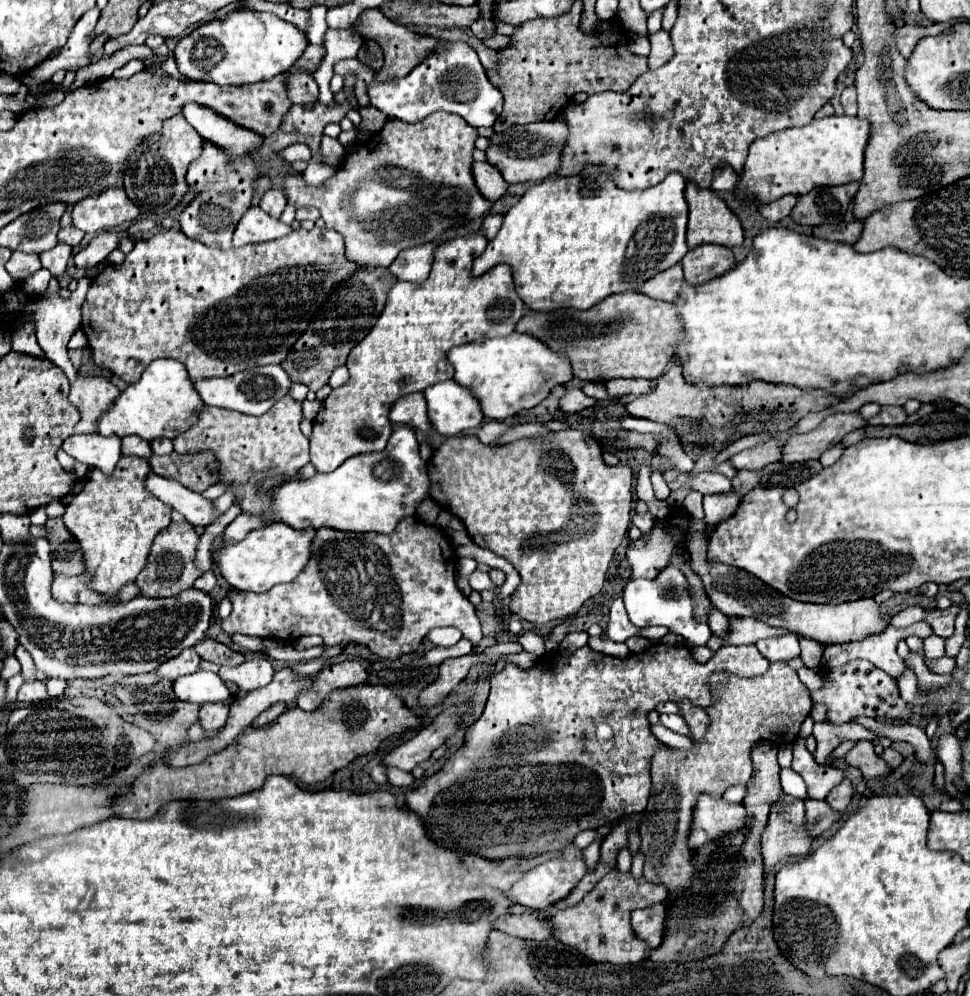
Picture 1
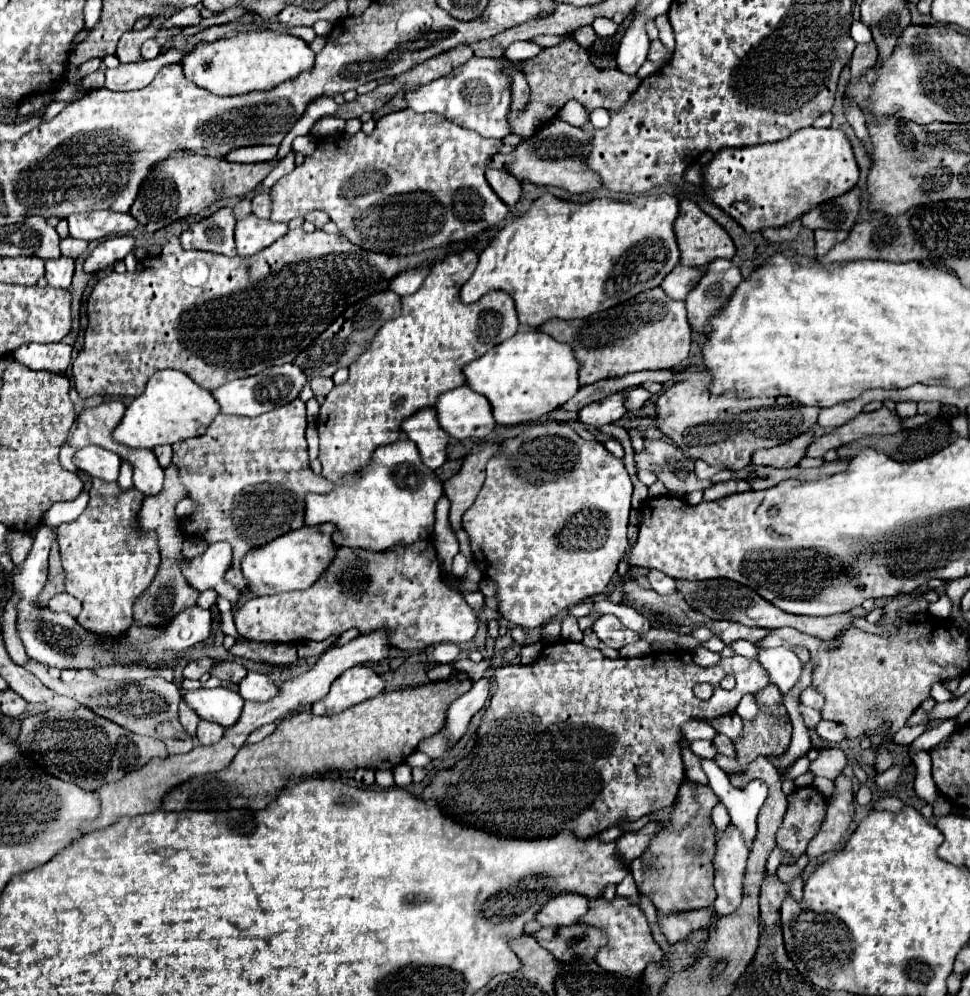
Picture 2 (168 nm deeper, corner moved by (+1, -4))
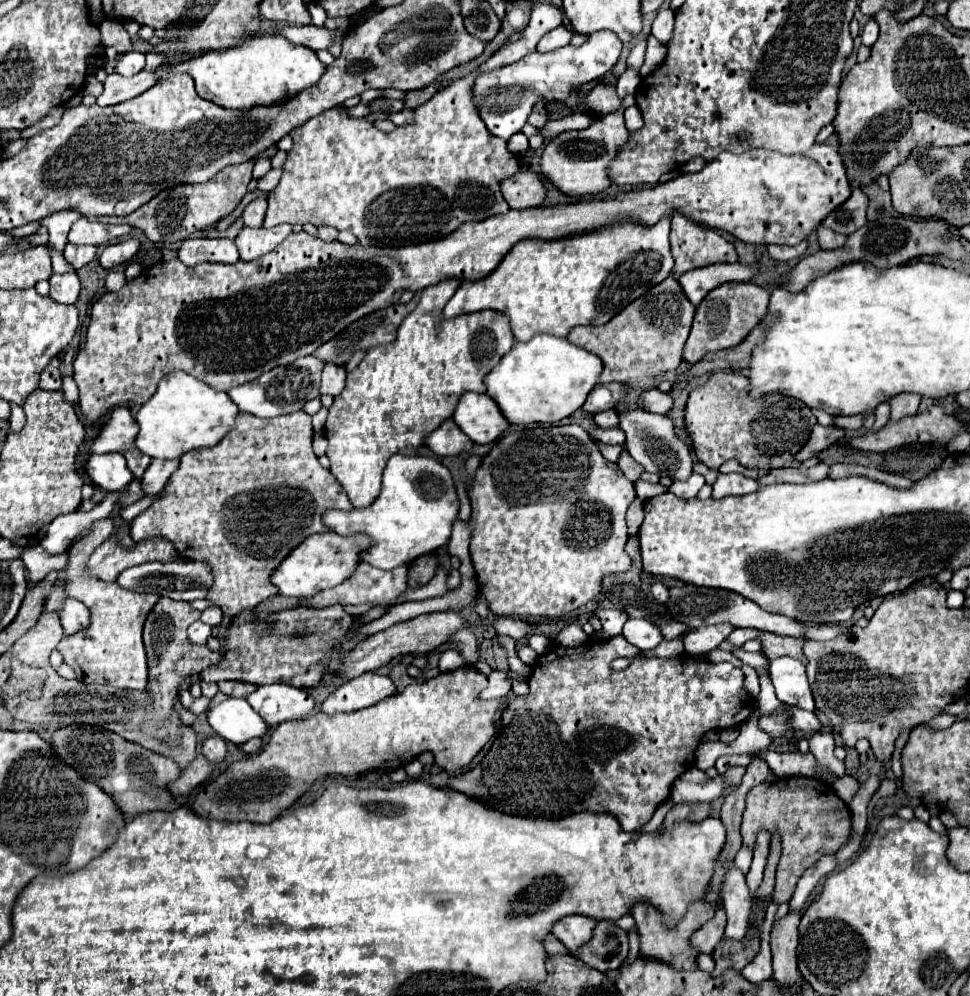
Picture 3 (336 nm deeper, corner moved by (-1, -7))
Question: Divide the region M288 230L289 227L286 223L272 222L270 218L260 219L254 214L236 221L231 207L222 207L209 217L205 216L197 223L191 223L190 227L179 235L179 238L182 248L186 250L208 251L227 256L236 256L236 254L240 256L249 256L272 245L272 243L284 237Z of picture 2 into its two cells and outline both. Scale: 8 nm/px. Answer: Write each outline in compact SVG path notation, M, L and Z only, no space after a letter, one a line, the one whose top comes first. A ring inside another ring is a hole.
M222 207L209 217L205 216L197 223L191 223L190 227L179 235L182 248L236 256L236 222L231 207Z
M251 214L240 219L235 225L235 247L240 256L249 256L262 251L284 237L288 232L288 224L272 222L270 218L260 219Z

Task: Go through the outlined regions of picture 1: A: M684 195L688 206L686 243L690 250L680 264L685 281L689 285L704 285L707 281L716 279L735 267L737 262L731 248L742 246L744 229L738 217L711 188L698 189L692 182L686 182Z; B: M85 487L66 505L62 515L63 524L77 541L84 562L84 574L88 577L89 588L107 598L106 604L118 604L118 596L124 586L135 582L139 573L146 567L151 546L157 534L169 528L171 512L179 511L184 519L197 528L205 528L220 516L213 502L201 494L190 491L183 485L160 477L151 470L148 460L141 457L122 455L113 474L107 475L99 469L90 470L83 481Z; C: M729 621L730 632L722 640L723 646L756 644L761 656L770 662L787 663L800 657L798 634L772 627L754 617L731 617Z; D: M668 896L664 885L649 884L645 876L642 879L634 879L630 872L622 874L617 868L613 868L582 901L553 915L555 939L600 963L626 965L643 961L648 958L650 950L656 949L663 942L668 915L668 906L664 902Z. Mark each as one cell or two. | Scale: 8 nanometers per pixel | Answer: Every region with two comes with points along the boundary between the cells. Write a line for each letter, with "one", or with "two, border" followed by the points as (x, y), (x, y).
A: two, border (730, 248), (719, 244), (705, 243), (695, 245), (690, 249)
B: two, border (150, 469), (144, 478), (144, 487), (171, 510)
C: two, border (790, 632), (783, 635), (761, 638), (755, 643)
D: two, border (663, 902), (660, 901), (646, 907), (637, 908), (630, 915), (632, 930), (650, 949)

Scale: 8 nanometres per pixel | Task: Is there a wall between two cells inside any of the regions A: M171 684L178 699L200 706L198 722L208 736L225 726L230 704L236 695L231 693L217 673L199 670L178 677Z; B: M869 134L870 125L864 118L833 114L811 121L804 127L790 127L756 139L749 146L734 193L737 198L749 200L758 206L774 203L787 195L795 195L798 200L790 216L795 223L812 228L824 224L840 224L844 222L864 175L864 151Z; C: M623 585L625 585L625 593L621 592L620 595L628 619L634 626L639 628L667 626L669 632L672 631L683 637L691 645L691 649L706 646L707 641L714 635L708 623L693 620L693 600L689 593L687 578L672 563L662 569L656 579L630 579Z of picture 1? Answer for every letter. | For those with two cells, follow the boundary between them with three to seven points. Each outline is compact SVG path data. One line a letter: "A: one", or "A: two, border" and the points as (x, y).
A: two, border (229, 704), (208, 702), (200, 706)
B: two, border (859, 182), (852, 181), (833, 186), (817, 186), (798, 198)
C: one

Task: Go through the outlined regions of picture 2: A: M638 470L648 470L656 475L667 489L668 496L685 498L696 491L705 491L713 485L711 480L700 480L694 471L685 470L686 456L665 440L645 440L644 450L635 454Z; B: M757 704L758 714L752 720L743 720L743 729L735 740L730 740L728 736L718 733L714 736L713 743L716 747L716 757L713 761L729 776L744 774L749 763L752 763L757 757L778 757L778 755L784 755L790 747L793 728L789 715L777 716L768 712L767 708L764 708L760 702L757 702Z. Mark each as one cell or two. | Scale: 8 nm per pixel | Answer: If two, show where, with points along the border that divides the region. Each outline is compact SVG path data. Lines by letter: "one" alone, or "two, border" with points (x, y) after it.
A: one
B: two, border (733, 740), (734, 759), (738, 768), (728, 773)

